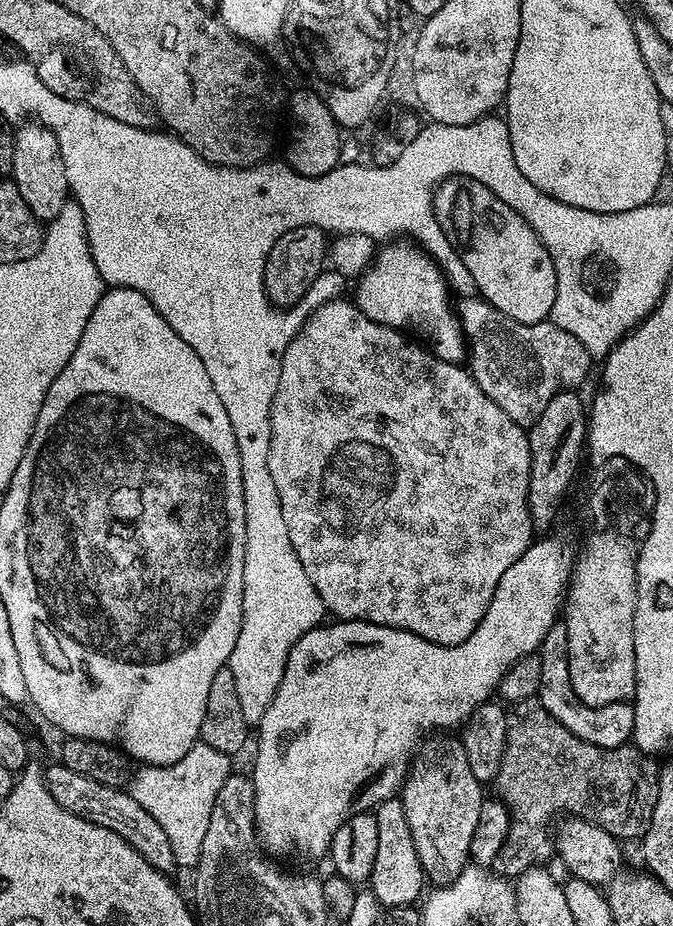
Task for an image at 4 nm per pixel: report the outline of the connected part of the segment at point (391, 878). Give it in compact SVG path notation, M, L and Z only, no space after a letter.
M403 799L383 800L376 805L374 815L378 822L378 855L374 858L370 890L385 909L415 905L425 891L426 877L418 850L414 850L414 834L410 834L410 822L406 822Z

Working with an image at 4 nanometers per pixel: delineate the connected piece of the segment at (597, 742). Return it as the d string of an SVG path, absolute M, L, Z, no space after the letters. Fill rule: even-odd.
M558 622L554 625L540 643L538 655L542 666L542 682L538 693L540 705L554 719L562 722L562 726L566 726L570 734L574 734L582 742L590 742L599 748L620 748L632 740L636 709L631 703L592 708L589 704L584 704L582 698L578 698L578 694L574 694L574 686L570 682L567 623Z

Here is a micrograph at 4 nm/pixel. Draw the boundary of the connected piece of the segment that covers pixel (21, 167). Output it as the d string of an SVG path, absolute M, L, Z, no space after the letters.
M28 122L25 128L16 128L14 139L14 162L10 179L22 194L26 206L41 222L55 221L56 215L64 209L70 200L70 189L66 178L66 166L60 156L60 147L55 132L45 128L39 122Z

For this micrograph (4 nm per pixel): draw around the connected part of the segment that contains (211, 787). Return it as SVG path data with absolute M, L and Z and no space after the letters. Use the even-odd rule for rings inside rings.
M198 742L178 762L158 766L149 764L140 766L131 773L126 790L156 819L158 826L170 838L170 847L174 849L174 858L181 869L195 869L200 863L202 854L202 838L206 838L206 830L210 826L210 810L214 810L214 798L218 798L218 790L222 790L222 782L233 771L229 753L214 750L214 746L206 746Z

